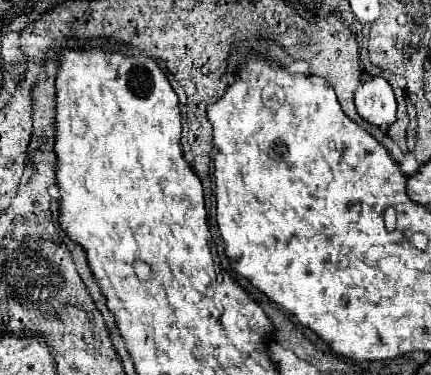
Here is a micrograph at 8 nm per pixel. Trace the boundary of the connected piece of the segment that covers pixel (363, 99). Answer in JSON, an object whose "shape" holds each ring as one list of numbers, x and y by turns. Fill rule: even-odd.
{"shape":[[374,76,360,84,356,88,354,104,360,118,372,126,390,126,396,120,394,92,382,76]]}

